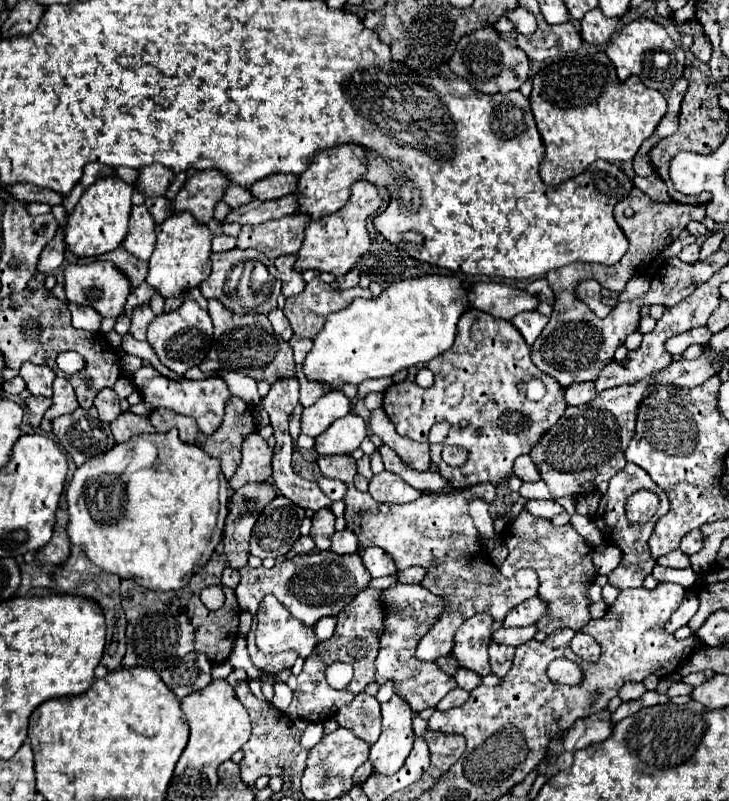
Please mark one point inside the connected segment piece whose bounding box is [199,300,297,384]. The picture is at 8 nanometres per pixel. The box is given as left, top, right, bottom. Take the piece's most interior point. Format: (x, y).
(247, 344)

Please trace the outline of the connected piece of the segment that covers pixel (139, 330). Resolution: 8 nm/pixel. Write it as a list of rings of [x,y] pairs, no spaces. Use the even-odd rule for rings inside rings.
[[[143,304],[143,306],[135,308],[135,312],[131,316],[131,330],[129,330],[129,334],[135,340],[147,340],[147,328],[149,328],[153,318],[155,318],[155,312],[149,308],[149,304]]]

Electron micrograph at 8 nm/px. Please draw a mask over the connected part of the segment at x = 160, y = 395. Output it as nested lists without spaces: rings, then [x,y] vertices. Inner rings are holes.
[[[143,366],[133,374],[133,378],[135,378],[135,386],[137,386],[141,398],[153,410],[155,408],[169,408],[169,410],[175,410],[179,414],[191,416],[191,418],[195,418],[197,428],[203,434],[211,434],[211,432],[215,432],[215,428],[219,428],[219,424],[223,420],[225,404],[231,398],[231,392],[229,392],[225,380],[217,378],[217,376],[215,378],[205,378],[205,380],[181,380],[181,382],[175,382],[171,378],[161,376],[153,366]]]

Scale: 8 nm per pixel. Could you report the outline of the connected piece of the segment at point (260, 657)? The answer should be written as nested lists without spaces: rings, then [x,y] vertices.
[[[255,615],[253,617],[251,628],[247,633],[247,646],[249,646],[249,656],[251,656],[251,662],[253,662],[259,670],[263,670],[263,672],[267,672],[267,674],[277,674],[277,672],[279,672],[279,670],[283,670],[283,668],[291,668],[291,666],[293,666],[293,662],[297,660],[297,656],[295,656],[293,652],[263,654],[263,652],[257,648],[255,643],[255,631],[257,624],[258,621]]]

